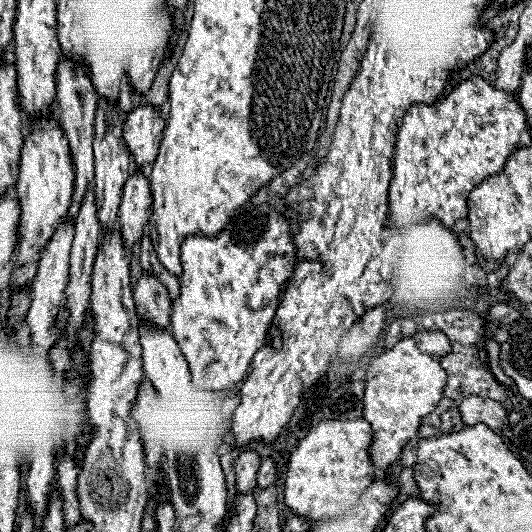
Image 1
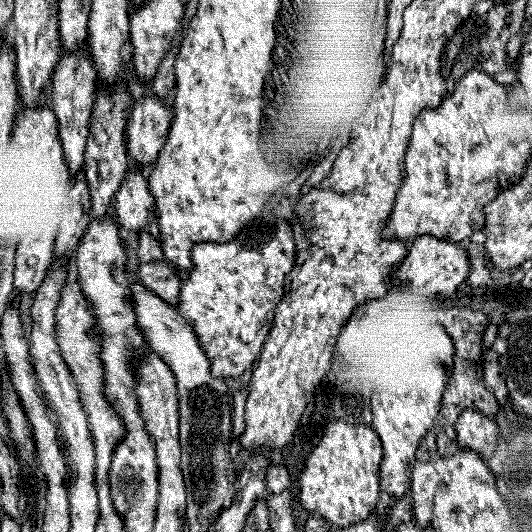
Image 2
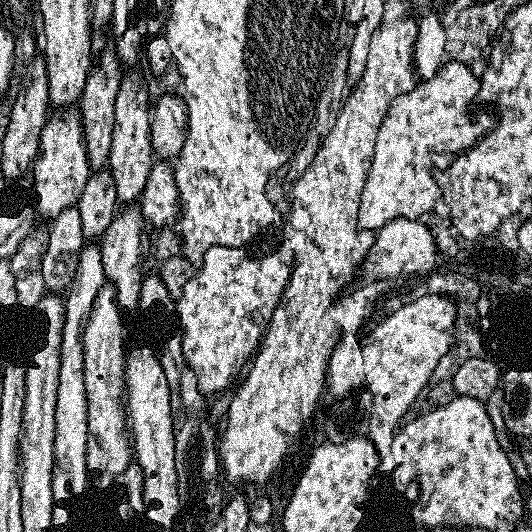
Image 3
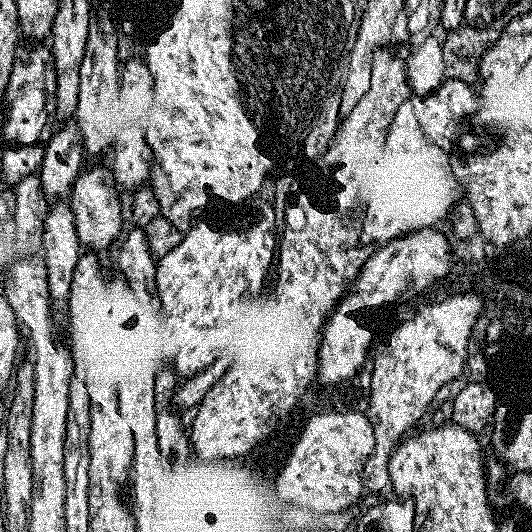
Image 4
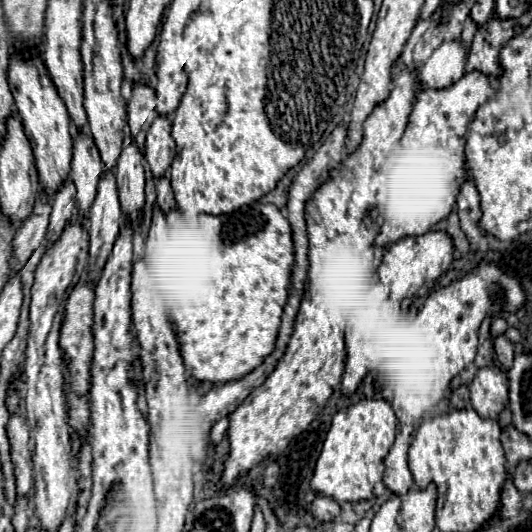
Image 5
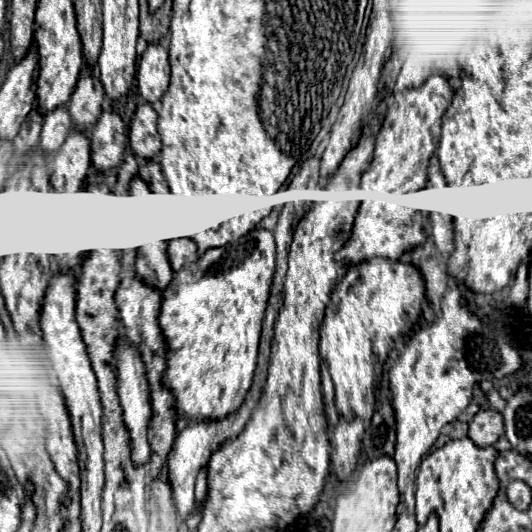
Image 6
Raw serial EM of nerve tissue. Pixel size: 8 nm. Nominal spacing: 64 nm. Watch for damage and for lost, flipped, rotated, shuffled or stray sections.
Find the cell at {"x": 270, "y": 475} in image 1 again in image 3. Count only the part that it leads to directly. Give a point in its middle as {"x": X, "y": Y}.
{"x": 261, "y": 511}

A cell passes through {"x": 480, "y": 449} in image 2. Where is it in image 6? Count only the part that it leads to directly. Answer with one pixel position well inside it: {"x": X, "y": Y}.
{"x": 487, "y": 428}

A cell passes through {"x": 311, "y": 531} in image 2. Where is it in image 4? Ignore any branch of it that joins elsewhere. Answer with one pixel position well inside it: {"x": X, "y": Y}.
{"x": 298, "y": 519}

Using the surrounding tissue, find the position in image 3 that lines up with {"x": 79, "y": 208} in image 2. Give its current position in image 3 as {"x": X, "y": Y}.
{"x": 101, "y": 217}

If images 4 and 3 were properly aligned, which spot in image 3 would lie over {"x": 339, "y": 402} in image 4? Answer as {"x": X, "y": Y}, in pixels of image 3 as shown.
{"x": 340, "y": 428}

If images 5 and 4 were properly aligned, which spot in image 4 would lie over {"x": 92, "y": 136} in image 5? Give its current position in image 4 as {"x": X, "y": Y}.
{"x": 80, "y": 103}

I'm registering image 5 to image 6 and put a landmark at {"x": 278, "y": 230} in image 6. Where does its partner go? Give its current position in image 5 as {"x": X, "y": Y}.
{"x": 289, "y": 214}

